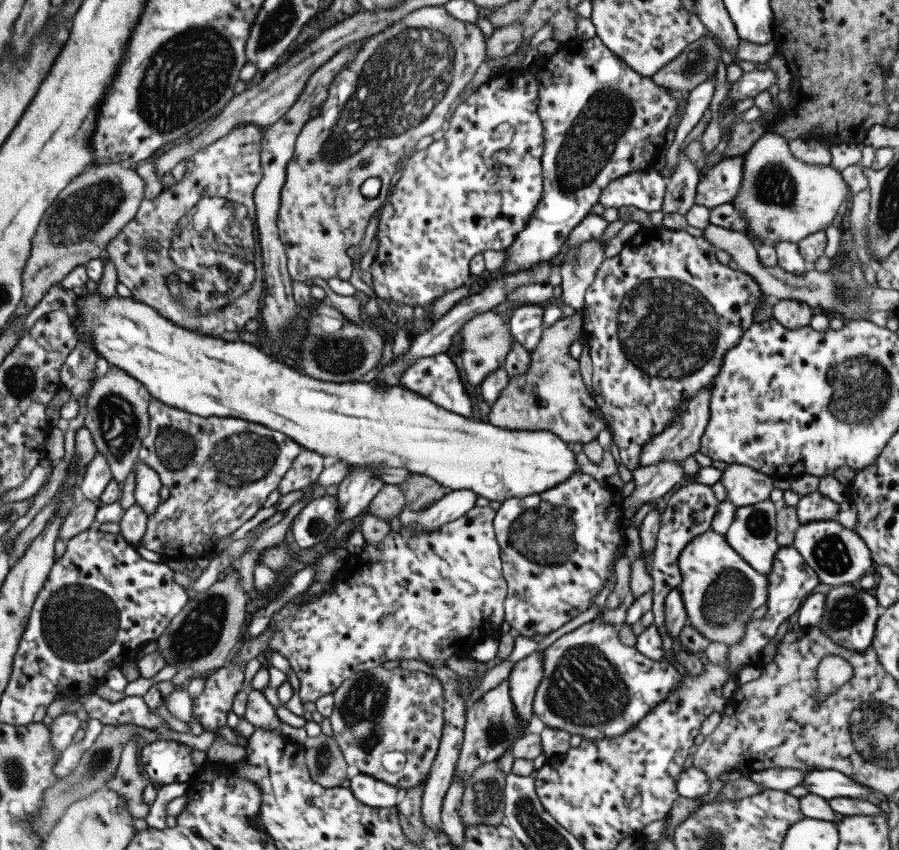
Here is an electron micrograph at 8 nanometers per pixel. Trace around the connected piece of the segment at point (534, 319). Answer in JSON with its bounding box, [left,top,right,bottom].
[509,305,543,351]

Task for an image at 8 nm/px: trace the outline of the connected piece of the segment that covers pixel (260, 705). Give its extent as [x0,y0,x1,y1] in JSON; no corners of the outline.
[244,688,280,729]

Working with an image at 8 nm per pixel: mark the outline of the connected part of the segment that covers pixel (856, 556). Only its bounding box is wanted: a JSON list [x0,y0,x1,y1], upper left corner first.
[792,520,874,587]

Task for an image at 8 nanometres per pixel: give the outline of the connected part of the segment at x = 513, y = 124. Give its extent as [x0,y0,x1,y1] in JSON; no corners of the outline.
[370,69,544,306]

